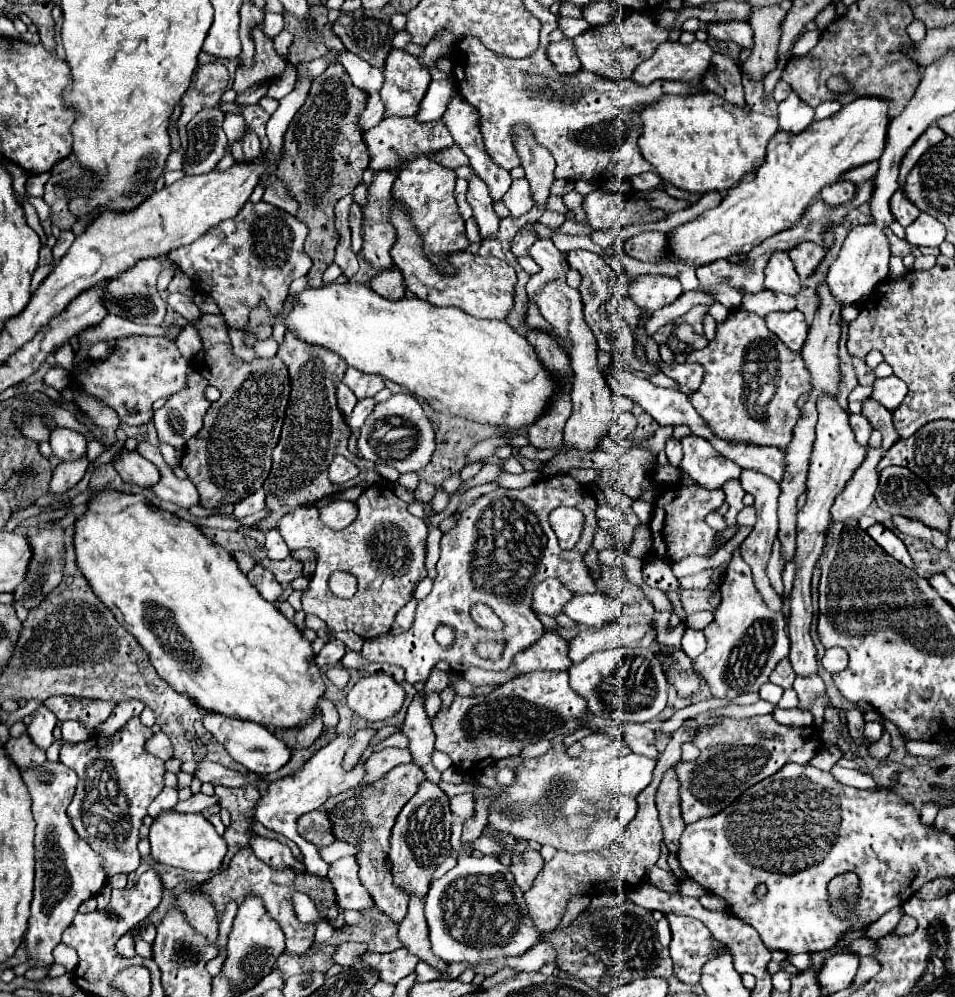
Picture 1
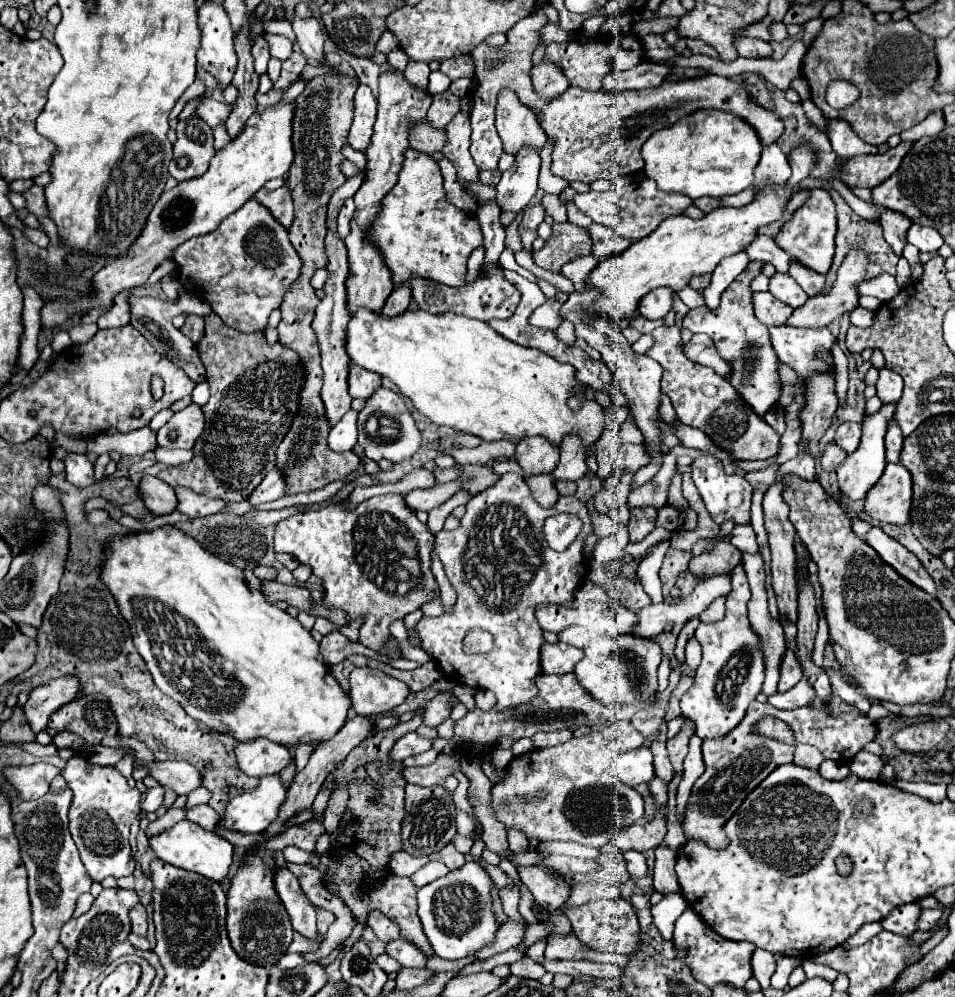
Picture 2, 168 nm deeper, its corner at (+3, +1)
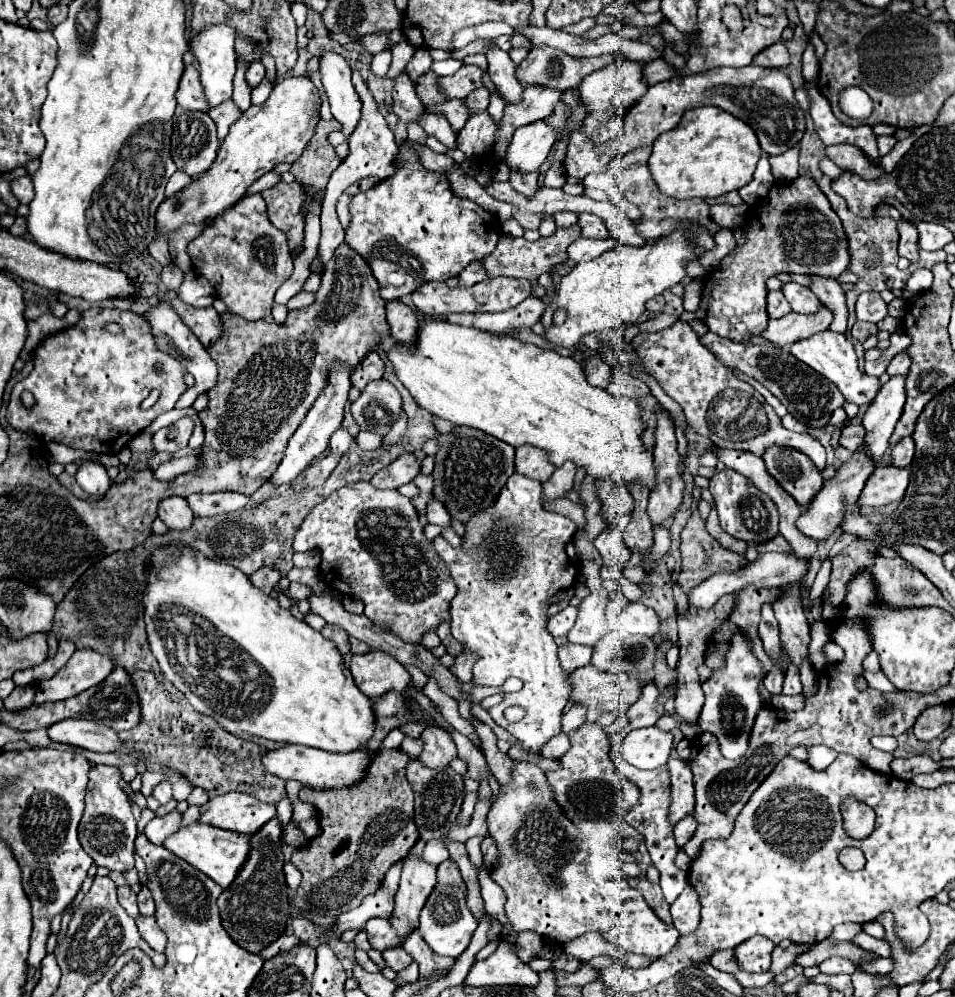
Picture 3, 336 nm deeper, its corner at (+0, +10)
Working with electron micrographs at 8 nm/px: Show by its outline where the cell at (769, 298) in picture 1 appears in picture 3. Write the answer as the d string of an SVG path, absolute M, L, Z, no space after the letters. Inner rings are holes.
M768 290L766 300L768 300L768 316L770 318L782 318L792 310L788 300L784 298L784 294L780 290Z

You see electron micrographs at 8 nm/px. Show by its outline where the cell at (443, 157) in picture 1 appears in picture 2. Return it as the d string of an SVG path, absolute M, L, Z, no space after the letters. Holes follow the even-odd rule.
M419 121L409 125L409 145L411 149L431 155L433 151L441 151L441 147L445 145L445 133L431 127L427 121Z

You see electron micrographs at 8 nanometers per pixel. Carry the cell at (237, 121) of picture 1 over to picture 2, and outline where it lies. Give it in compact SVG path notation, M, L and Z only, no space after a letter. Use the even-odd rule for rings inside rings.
M201 95L197 97L197 109L195 109L195 115L199 119L203 119L209 127L217 127L217 123L223 123L231 113L231 107L223 101L217 101L213 97L207 97L207 95Z

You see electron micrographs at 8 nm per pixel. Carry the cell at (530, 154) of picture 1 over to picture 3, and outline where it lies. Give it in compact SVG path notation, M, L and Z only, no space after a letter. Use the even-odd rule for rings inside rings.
M494 48L494 50L486 52L486 58L488 58L488 74L490 74L490 80L494 82L496 90L502 96L502 100L506 104L520 102L522 92L524 92L524 86L516 78L516 66L512 64L508 52Z

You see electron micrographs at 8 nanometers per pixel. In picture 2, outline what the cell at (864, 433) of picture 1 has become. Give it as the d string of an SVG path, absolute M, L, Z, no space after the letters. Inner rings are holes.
M841 423L835 435L835 443L845 451L845 453L853 453L855 447L859 447L859 439L861 439L861 425L859 423Z

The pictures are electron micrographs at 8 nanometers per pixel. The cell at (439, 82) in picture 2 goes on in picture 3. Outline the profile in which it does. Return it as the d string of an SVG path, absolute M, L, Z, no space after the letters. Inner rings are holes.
M448 58L448 60L442 60L442 62L434 62L434 64L432 64L432 72L436 72L438 76L450 76L450 74L458 72L460 66L462 66L460 60Z

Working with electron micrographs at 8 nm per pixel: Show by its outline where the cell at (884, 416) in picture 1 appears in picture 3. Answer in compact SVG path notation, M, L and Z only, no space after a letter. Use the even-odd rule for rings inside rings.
M910 436L902 438L900 442L896 442L896 446L892 448L892 454L890 454L894 466L900 466L900 468L910 466L912 456L914 456L914 440Z

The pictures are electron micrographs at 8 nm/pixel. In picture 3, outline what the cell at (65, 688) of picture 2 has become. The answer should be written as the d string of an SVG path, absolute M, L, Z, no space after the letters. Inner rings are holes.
M76 650L64 668L60 668L50 680L44 680L36 686L34 704L72 698L96 686L110 672L112 672L112 658L102 656L94 650Z

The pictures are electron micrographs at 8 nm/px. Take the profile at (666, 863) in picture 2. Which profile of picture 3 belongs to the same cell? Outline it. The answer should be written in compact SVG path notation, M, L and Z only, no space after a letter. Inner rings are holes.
M668 758L666 762L668 774L670 774L670 808L668 808L668 820L672 826L692 814L694 810L694 786L692 786L692 770L686 762L678 758Z

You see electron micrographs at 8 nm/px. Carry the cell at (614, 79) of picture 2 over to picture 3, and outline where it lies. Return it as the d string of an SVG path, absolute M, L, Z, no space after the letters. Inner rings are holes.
M622 60L608 64L584 78L580 84L580 94L584 98L584 104L588 108L586 120L584 120L584 130L594 142L606 142L614 138L620 128L622 128L622 114L632 106L644 92L648 90L648 82L644 82L644 64L632 62L632 60Z

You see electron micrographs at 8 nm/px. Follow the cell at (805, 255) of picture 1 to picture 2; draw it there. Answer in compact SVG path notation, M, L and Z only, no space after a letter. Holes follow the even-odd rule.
M791 261L791 267L789 267L789 277L793 277L799 287L809 295L809 297L815 297L815 295L821 295L823 289L825 289L825 277L801 267L799 263L793 263Z

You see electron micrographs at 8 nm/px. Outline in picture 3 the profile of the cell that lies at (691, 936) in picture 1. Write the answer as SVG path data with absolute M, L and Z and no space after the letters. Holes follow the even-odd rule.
M754 936L742 942L742 946L734 948L738 968L746 972L766 972L770 966L772 948L774 944L764 936Z

